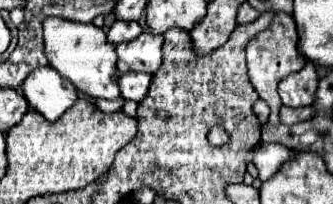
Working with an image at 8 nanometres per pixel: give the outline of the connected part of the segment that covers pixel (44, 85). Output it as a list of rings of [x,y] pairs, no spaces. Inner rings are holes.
[[[41,67],[27,75],[21,93],[25,95],[29,109],[41,113],[47,121],[57,121],[77,101],[73,83],[63,75],[57,75],[53,67]]]

